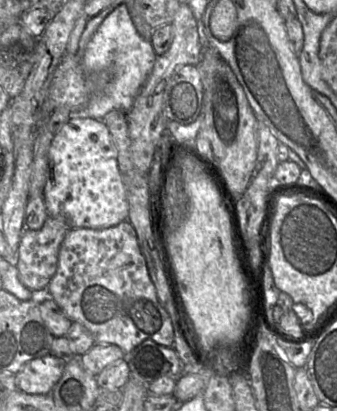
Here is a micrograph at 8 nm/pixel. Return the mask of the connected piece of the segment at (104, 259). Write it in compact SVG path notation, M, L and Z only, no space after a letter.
M127 220L104 229L70 228L61 243L57 270L45 295L51 297L73 322L85 326L96 344L115 344L126 354L145 340L173 347L171 318L158 300L136 231Z

